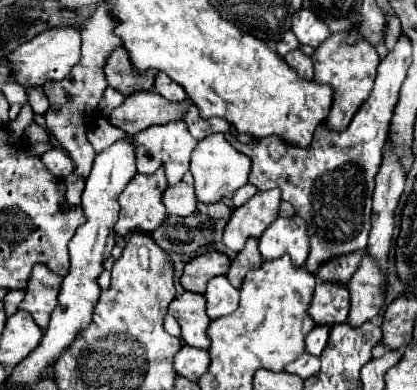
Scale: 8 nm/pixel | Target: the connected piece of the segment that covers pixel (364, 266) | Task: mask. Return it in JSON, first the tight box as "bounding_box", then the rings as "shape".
{"bounding_box":[349,249,385,325],"shape":[[[363,249],[363,259],[355,277],[351,277],[351,311],[349,311],[349,325],[363,325],[377,317],[379,309],[385,303],[383,293],[383,273],[379,273],[379,265],[375,265],[375,257],[367,257]]]}

